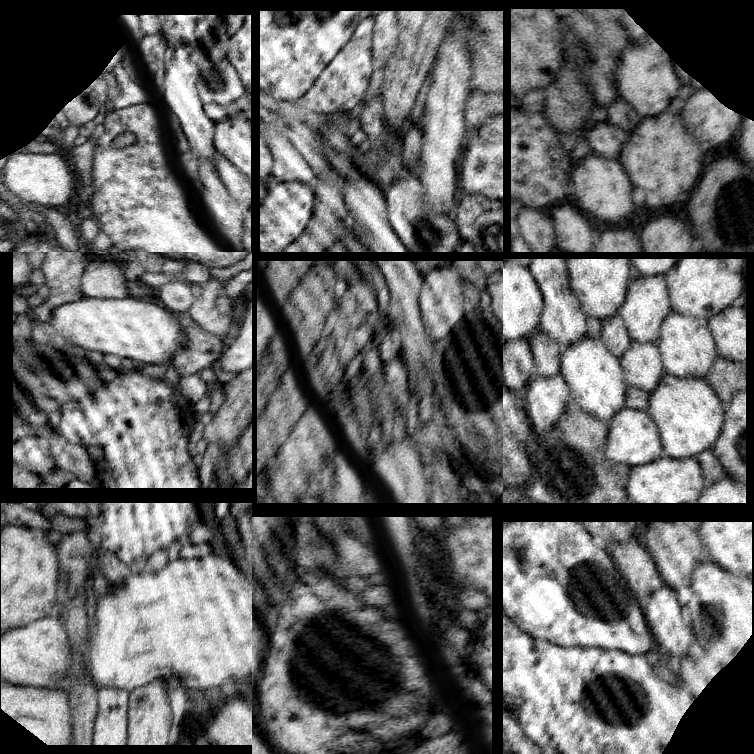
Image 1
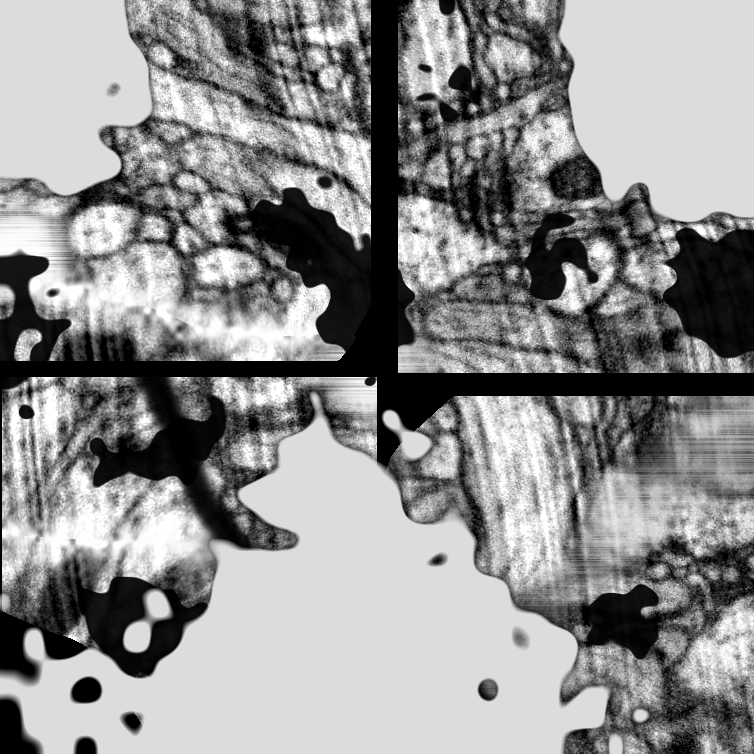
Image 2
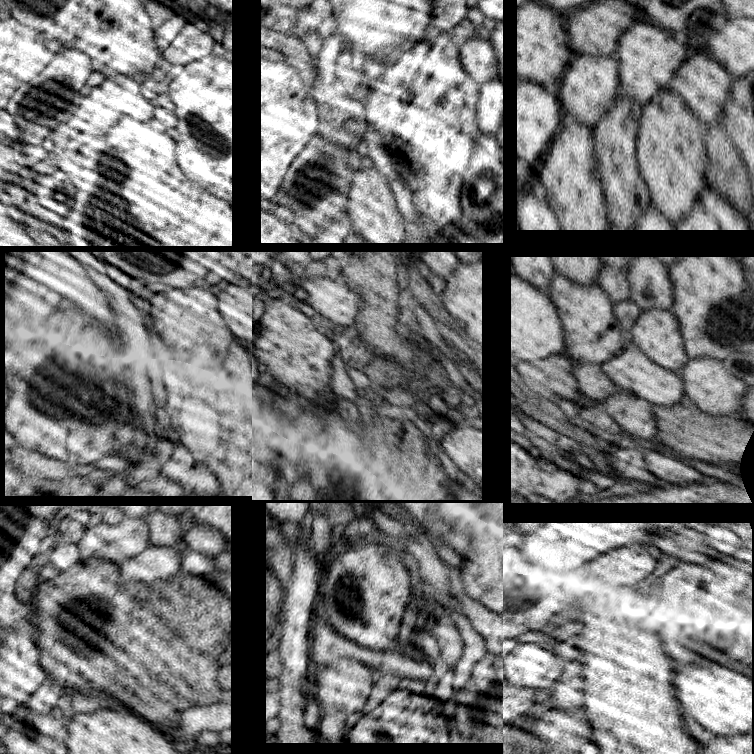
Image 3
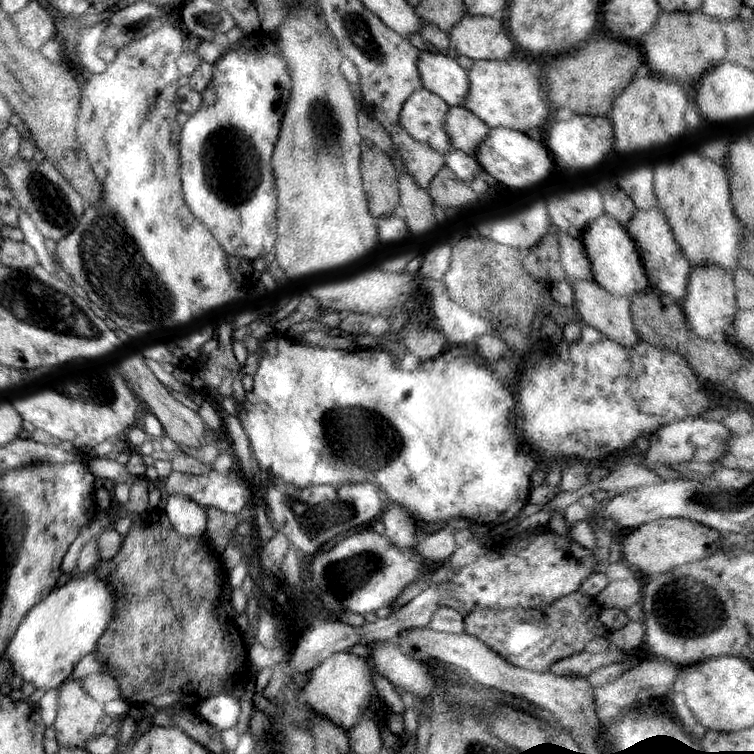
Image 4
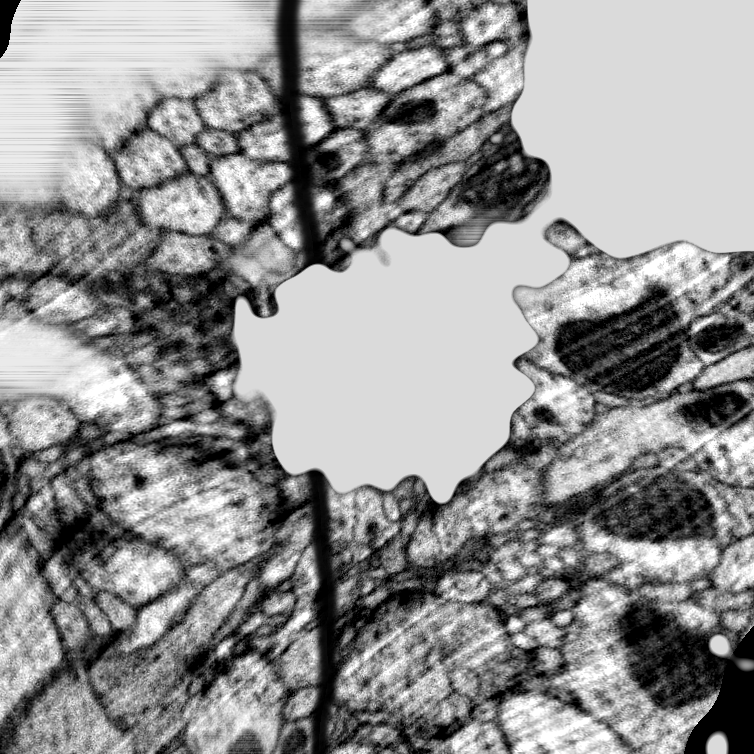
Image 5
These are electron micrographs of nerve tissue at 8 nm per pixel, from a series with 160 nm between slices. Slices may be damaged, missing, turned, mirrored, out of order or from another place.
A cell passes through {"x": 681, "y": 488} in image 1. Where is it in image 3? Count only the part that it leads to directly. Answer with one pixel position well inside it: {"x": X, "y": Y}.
{"x": 710, "y": 387}

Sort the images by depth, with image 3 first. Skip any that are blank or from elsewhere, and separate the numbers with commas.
3, 5, 4, 2, 1

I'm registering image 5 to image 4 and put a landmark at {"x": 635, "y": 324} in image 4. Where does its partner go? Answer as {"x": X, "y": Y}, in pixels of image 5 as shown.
{"x": 179, "y": 235}

